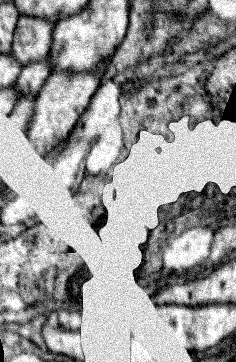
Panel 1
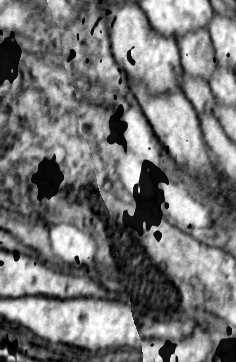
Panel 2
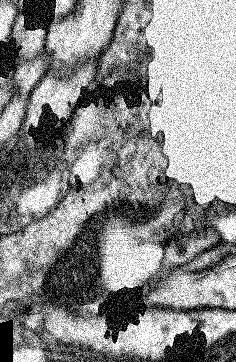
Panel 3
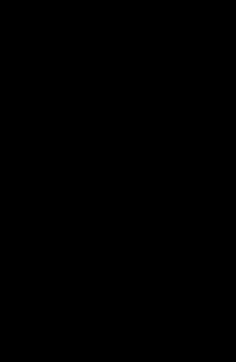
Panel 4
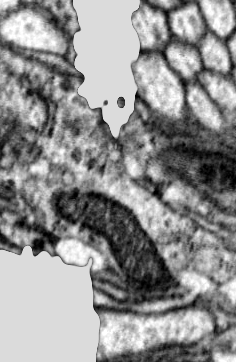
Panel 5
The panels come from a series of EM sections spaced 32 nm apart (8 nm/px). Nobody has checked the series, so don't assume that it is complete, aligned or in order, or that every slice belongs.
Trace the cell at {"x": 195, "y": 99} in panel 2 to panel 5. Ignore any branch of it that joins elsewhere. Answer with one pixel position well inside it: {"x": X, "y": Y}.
{"x": 185, "y": 62}

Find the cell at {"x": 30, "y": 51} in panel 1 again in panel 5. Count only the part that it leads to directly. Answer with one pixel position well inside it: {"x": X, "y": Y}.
{"x": 185, "y": 24}

